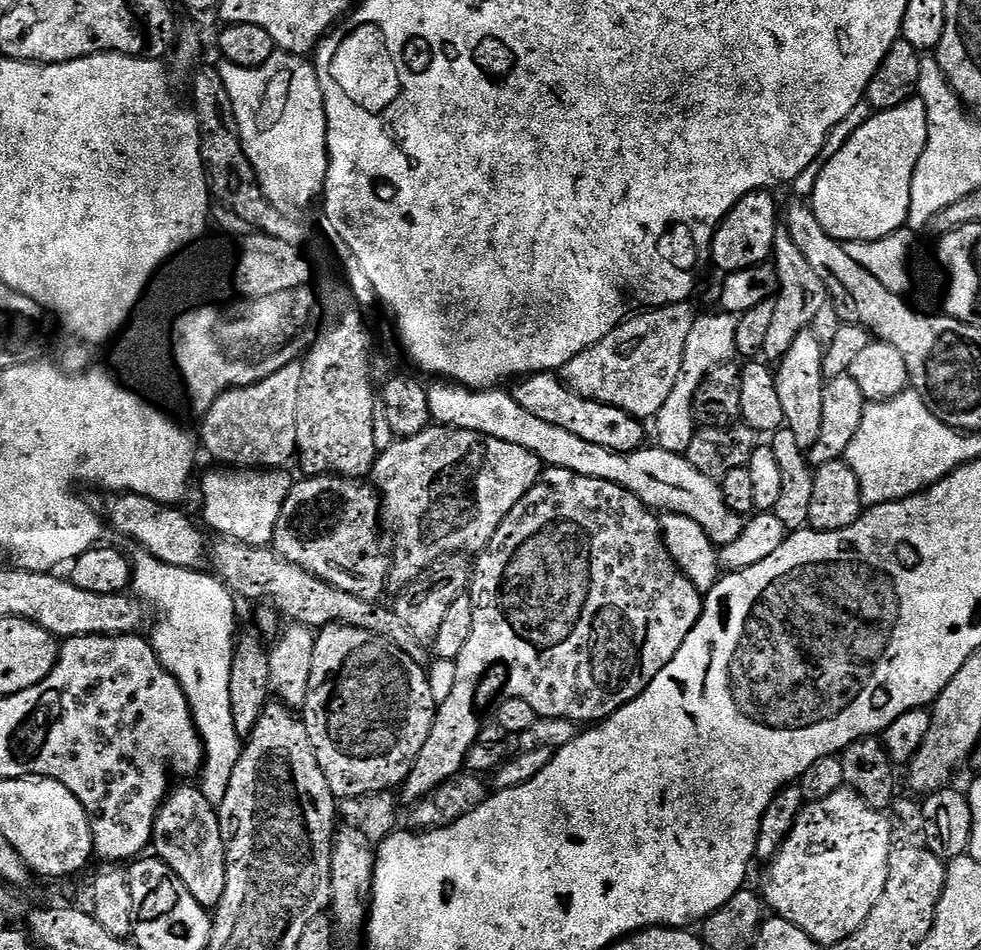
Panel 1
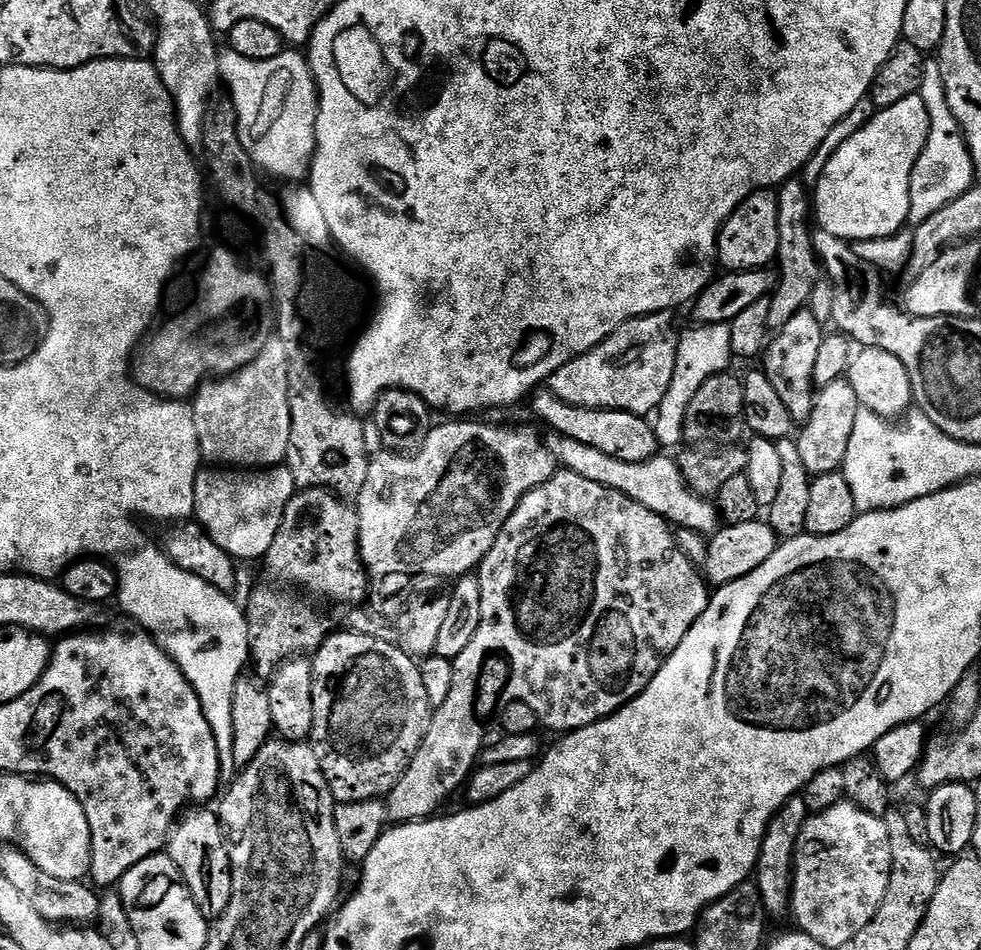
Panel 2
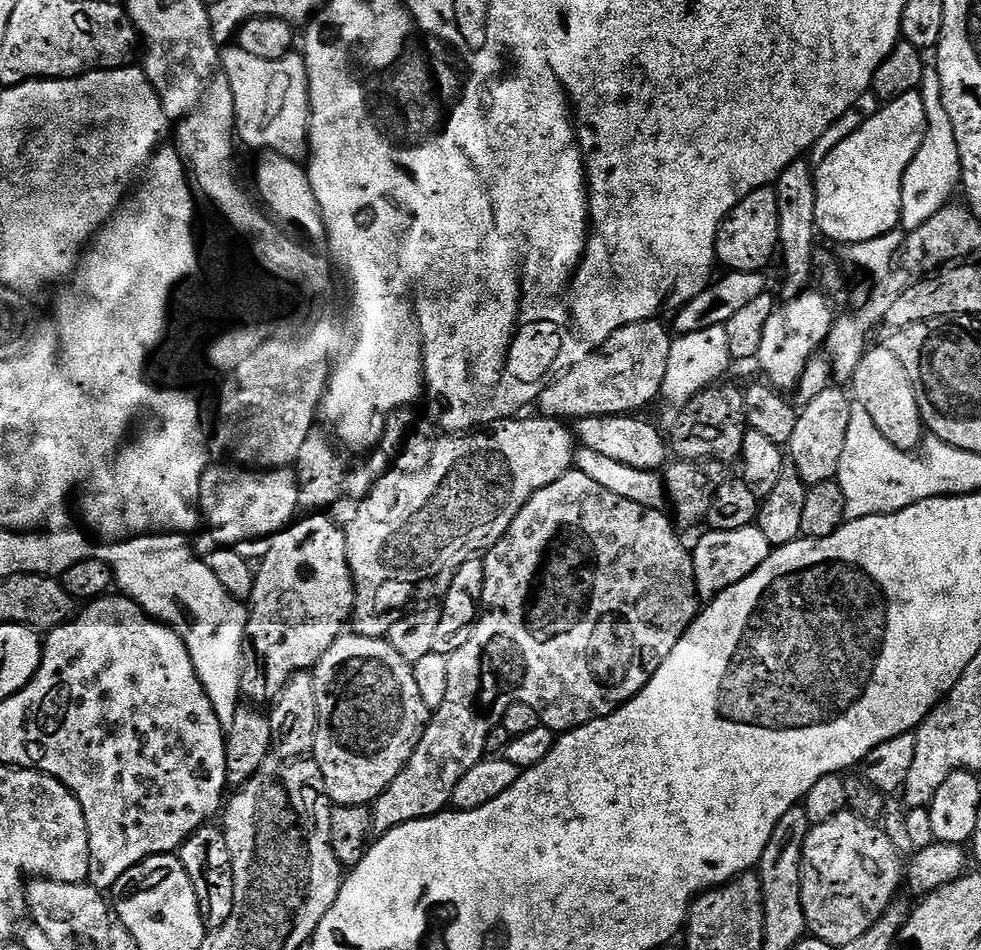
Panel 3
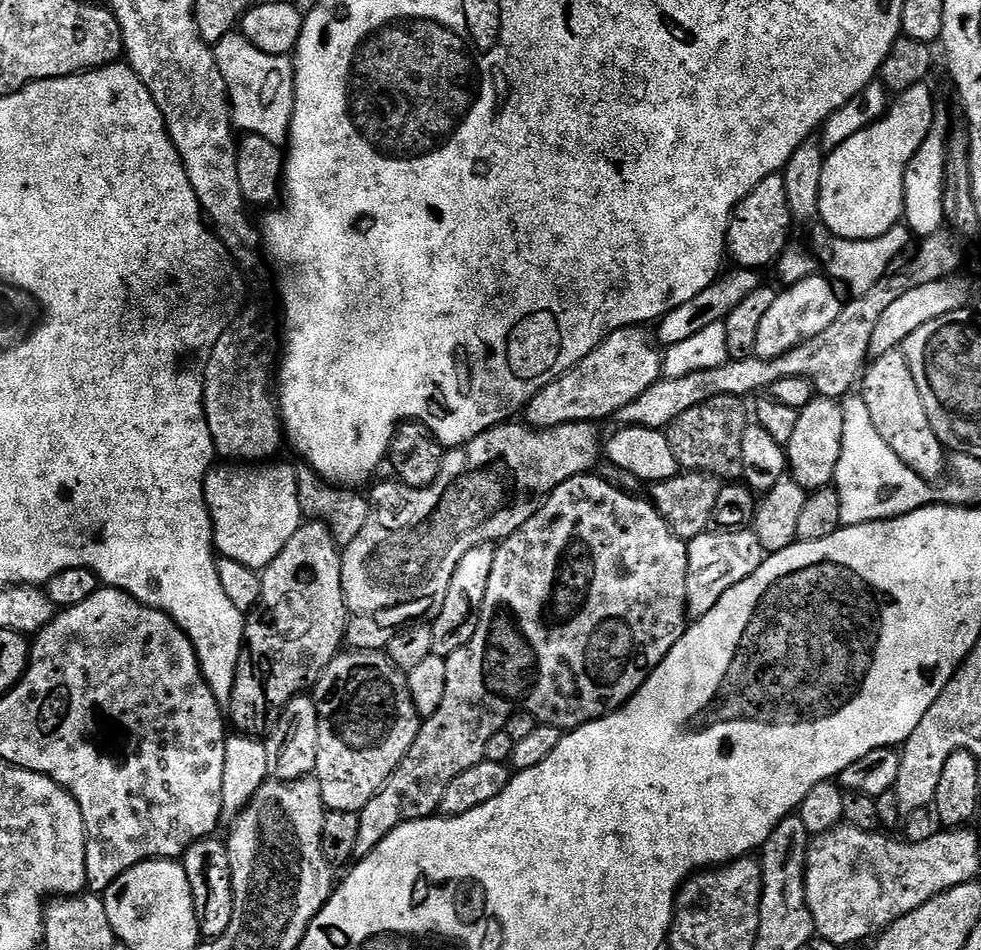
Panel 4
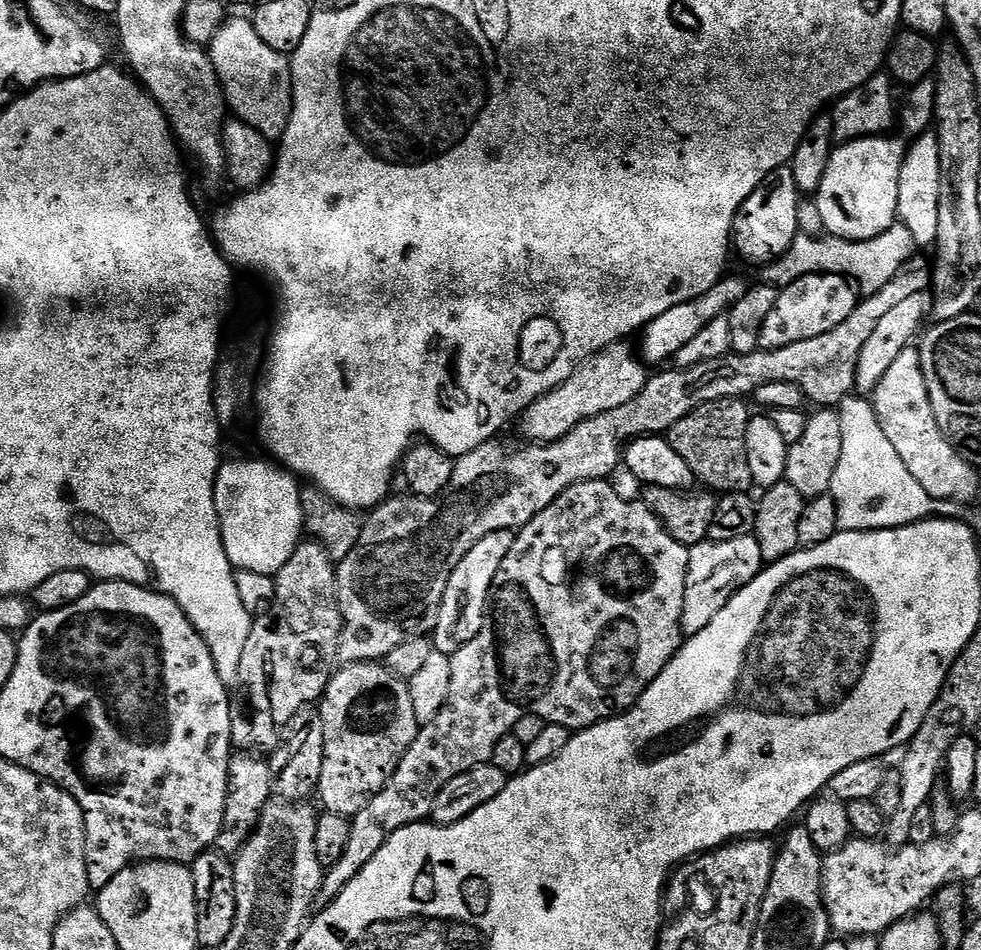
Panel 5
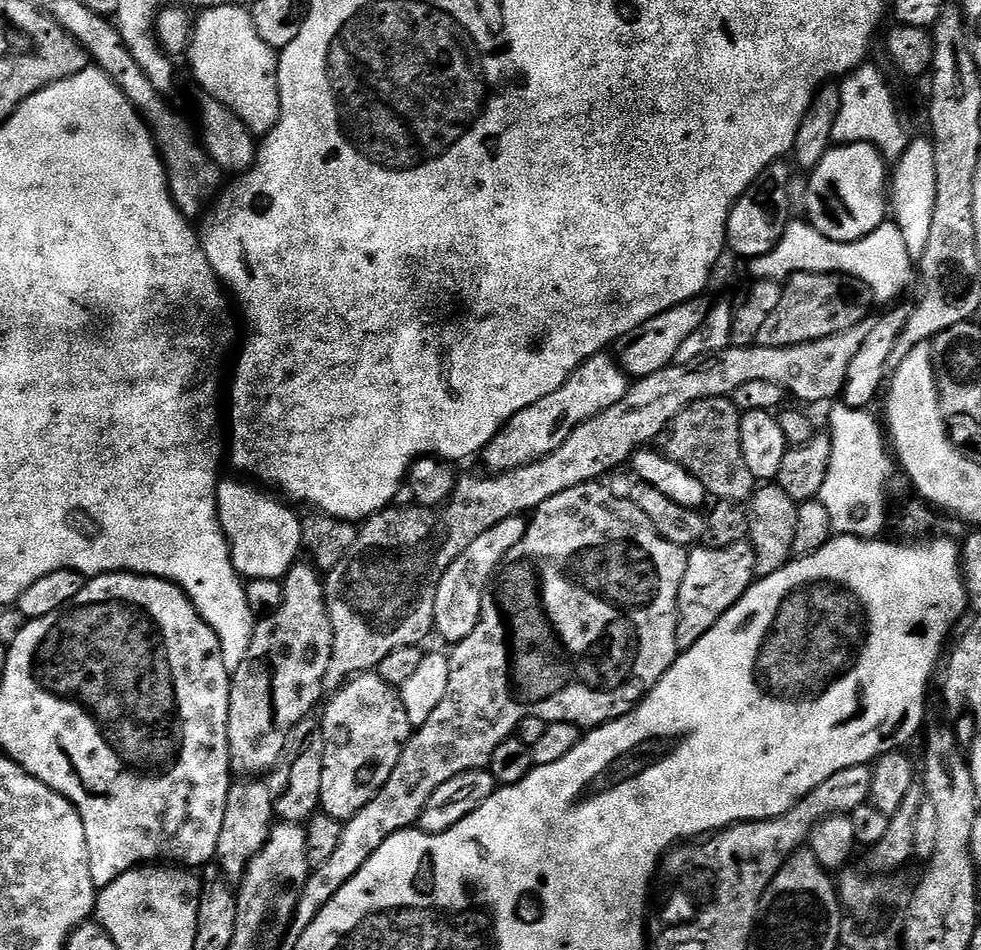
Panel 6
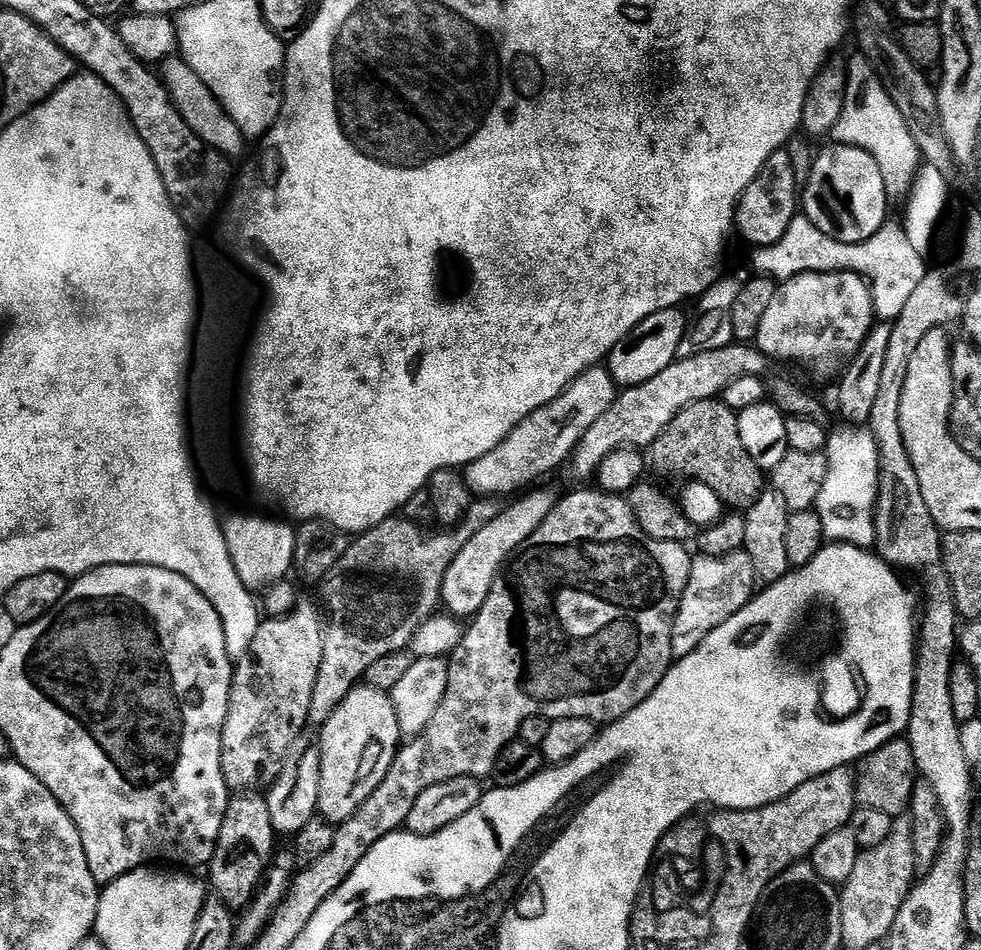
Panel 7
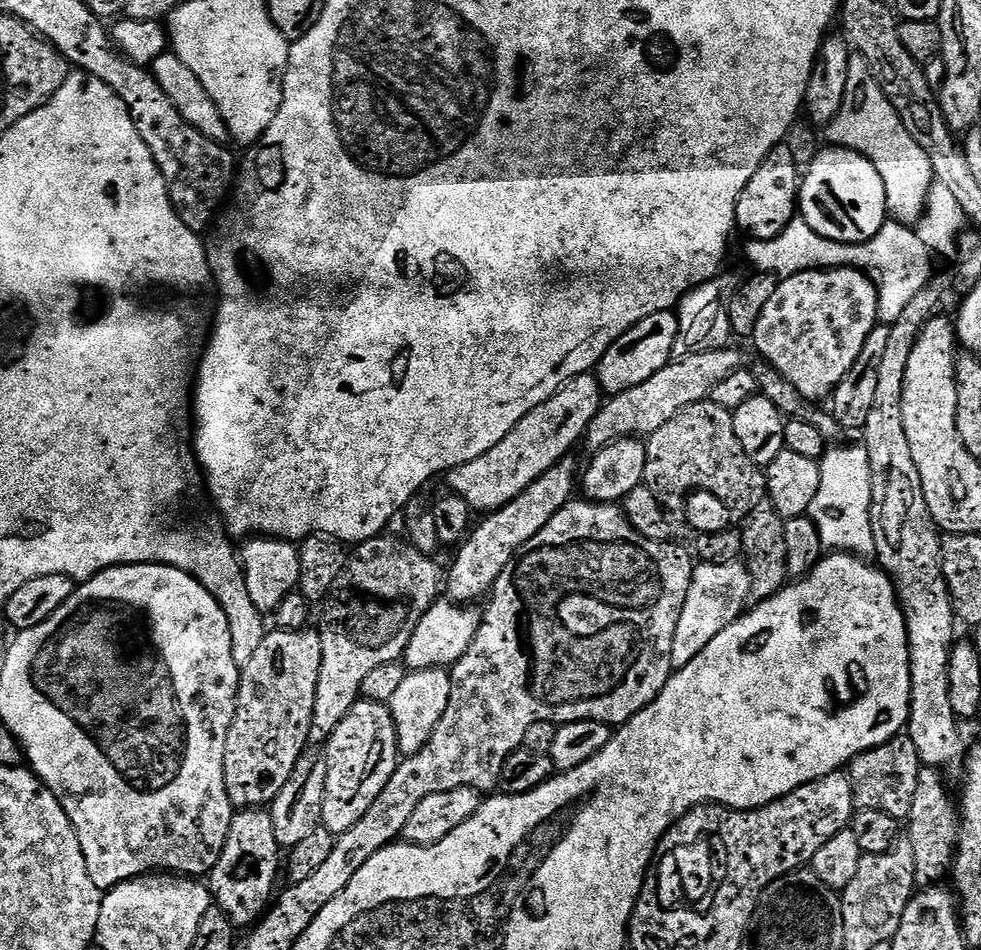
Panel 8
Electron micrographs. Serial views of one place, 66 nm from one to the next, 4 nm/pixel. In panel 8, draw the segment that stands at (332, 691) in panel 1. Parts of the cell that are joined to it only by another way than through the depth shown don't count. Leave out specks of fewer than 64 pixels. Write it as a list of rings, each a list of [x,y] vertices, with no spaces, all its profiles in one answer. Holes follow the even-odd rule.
[[[361,698],[357,700],[326,745],[326,755],[323,757],[328,767],[326,774],[326,798],[322,802],[322,824],[337,834],[350,830],[370,806],[374,806],[374,798],[386,790],[386,782],[396,773],[396,765],[401,759],[400,743],[396,740],[396,723],[392,717],[392,709],[387,703],[379,700]]]

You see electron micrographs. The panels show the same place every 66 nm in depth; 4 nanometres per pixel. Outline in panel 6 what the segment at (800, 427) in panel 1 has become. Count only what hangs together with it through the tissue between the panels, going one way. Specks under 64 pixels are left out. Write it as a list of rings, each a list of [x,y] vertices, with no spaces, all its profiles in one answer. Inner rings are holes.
[[[799,272],[797,276],[789,276],[783,285],[781,301],[763,323],[756,343],[775,348],[789,348],[795,344],[805,344],[811,340],[822,340],[842,334],[859,320],[865,319],[863,295],[865,296],[865,293],[861,285],[847,276],[837,276],[830,272]]]

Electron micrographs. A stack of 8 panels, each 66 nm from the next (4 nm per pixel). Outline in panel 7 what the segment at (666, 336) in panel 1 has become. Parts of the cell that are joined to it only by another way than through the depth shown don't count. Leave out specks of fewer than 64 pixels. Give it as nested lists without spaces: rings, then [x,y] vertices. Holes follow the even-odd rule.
[[[607,367],[588,368],[569,384],[568,389],[546,406],[534,410],[490,454],[482,454],[473,464],[467,465],[466,481],[473,493],[484,498],[501,498],[526,488],[535,480],[551,474],[555,468],[565,467],[566,461],[580,445],[580,440],[611,410],[618,395],[618,385]]]

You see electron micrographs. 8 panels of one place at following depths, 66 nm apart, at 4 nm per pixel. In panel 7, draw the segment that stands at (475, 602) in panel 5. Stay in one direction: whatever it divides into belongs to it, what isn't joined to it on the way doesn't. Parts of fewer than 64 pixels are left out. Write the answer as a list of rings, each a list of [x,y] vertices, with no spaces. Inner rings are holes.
[[[540,492],[537,496],[528,496],[509,508],[505,507],[500,515],[494,518],[494,522],[482,526],[482,530],[478,530],[478,534],[474,534],[471,540],[466,542],[466,546],[462,546],[462,550],[446,570],[446,578],[440,591],[443,607],[453,617],[474,618],[480,613],[501,568],[536,533],[538,526],[542,526],[542,522],[550,518],[550,510],[554,510],[557,499],[557,493]]]

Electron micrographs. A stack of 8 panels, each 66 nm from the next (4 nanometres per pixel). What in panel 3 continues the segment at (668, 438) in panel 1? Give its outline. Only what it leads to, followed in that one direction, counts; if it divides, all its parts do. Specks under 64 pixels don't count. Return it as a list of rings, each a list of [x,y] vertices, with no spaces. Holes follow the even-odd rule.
[[[724,325],[710,326],[710,330],[694,330],[694,334],[677,335],[670,348],[670,362],[666,362],[666,378],[662,382],[659,399],[664,400],[665,429],[670,430],[682,414],[682,410],[703,388],[725,379],[724,371],[733,367],[729,339]]]

